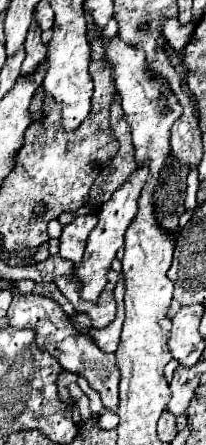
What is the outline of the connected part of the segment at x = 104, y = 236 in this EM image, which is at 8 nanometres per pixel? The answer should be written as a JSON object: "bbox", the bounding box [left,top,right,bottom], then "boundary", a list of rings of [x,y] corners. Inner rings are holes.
{"bbox":[74,169,146,303],"boundary":[[[136,169],[134,175],[110,197],[108,203],[104,203],[98,211],[98,225],[92,229],[92,235],[88,235],[88,243],[86,243],[86,251],[84,251],[84,259],[82,263],[74,269],[74,277],[80,279],[82,287],[80,287],[80,295],[84,301],[90,301],[90,303],[96,303],[98,301],[98,295],[102,293],[104,285],[108,283],[108,271],[110,271],[110,265],[116,257],[116,251],[124,245],[124,233],[126,229],[130,227],[130,223],[134,221],[136,217],[136,203],[140,199],[140,191],[146,183],[146,171],[142,169]]]}

